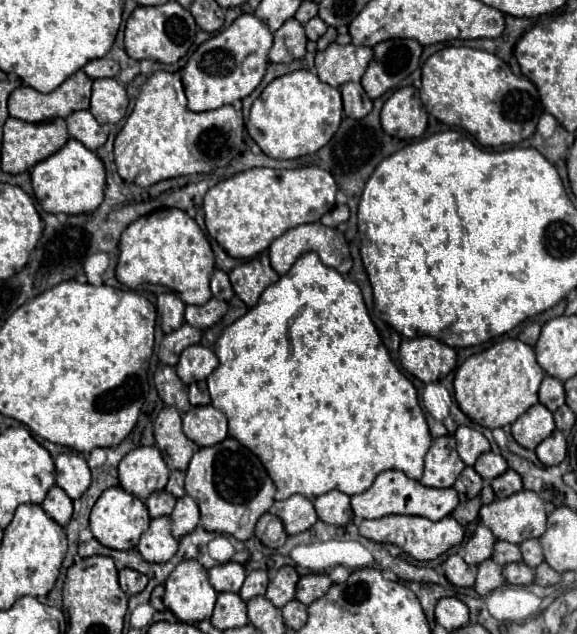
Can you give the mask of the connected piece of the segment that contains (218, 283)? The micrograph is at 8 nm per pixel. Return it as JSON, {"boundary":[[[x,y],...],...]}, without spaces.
{"boundary":[[[216,270],[216,272],[212,274],[212,278],[210,278],[210,288],[212,288],[214,298],[218,298],[218,300],[226,300],[226,302],[228,302],[228,300],[234,296],[232,284],[230,284],[230,280],[228,280],[228,274],[222,272],[222,270]]]}

